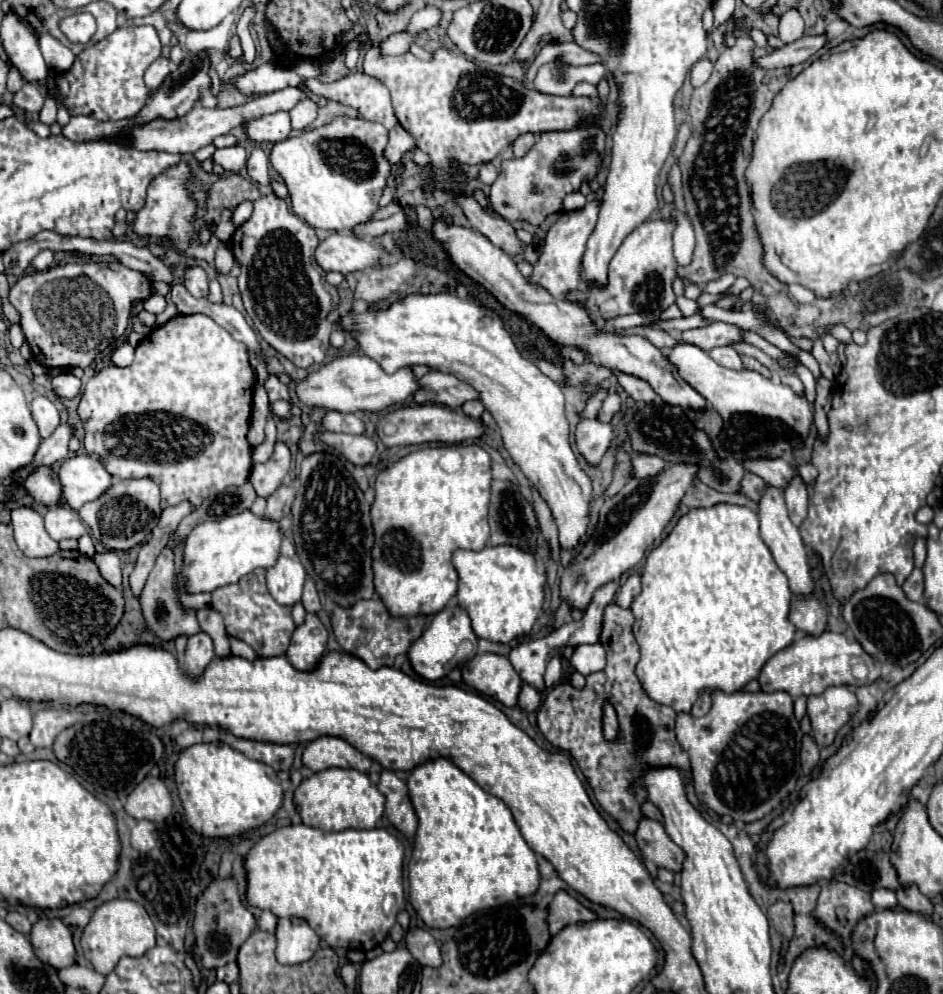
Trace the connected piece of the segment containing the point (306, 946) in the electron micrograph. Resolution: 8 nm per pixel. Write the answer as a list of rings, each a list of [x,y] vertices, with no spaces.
[[[280,918],[276,928],[276,960],[280,964],[300,964],[312,958],[320,938],[302,918]]]

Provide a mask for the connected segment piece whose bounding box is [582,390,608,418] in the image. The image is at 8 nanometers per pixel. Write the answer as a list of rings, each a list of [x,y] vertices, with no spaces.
[[[598,390],[596,396],[590,396],[588,402],[586,402],[586,406],[584,406],[584,410],[582,410],[582,416],[584,418],[596,418],[596,414],[598,414],[598,410],[600,410],[600,406],[602,406],[602,402],[604,402],[606,396],[608,396],[606,390]]]

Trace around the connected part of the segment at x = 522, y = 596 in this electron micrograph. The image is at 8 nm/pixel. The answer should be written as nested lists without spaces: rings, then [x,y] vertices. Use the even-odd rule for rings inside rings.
[[[486,546],[480,552],[456,550],[452,554],[458,570],[458,604],[470,614],[478,638],[490,642],[510,642],[532,630],[544,602],[546,574],[538,570],[536,554],[518,546]]]

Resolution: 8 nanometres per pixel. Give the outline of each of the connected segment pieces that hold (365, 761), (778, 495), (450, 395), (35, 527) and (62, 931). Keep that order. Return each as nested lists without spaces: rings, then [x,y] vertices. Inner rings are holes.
[[[322,736],[322,738],[312,740],[302,754],[302,762],[312,772],[320,772],[334,766],[366,772],[372,764],[368,756],[364,756],[354,746],[350,746],[348,742],[336,736]]]
[[[768,486],[768,490],[764,490],[764,498],[760,498],[758,502],[758,518],[760,518],[760,536],[766,542],[766,546],[770,548],[778,568],[786,574],[788,582],[790,582],[790,590],[794,594],[810,594],[814,590],[814,580],[810,576],[810,566],[808,566],[808,552],[804,548],[804,542],[800,538],[798,528],[790,522],[788,512],[786,512],[786,504],[784,504],[784,496],[780,488]]]
[[[430,370],[426,376],[422,376],[420,390],[414,394],[416,404],[434,402],[448,408],[462,406],[466,400],[474,398],[478,398],[478,392],[470,384],[458,380],[452,374],[442,374],[440,370]]]
[[[32,506],[12,508],[12,530],[18,548],[30,558],[44,558],[58,550],[58,542],[52,540],[44,528],[44,518]]]
[[[40,918],[30,932],[30,942],[36,956],[54,968],[66,968],[74,964],[74,942],[68,926],[60,918]]]

